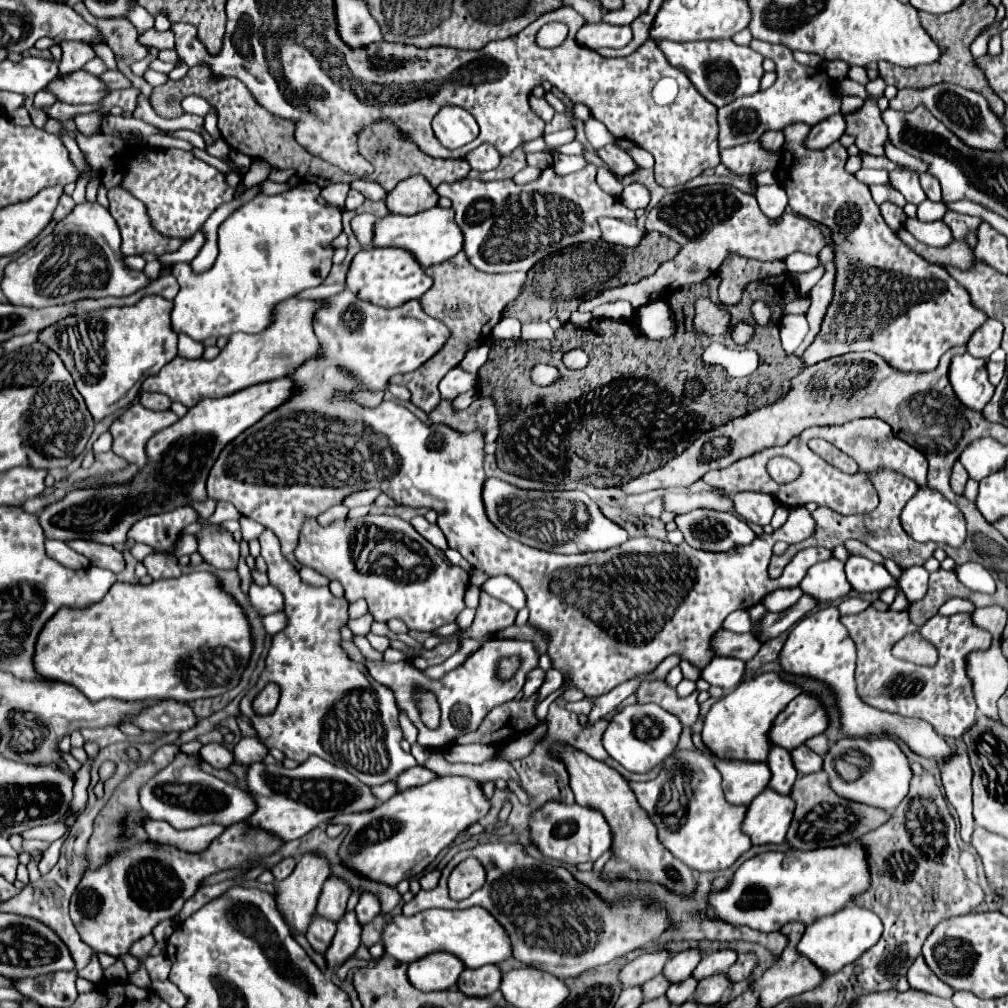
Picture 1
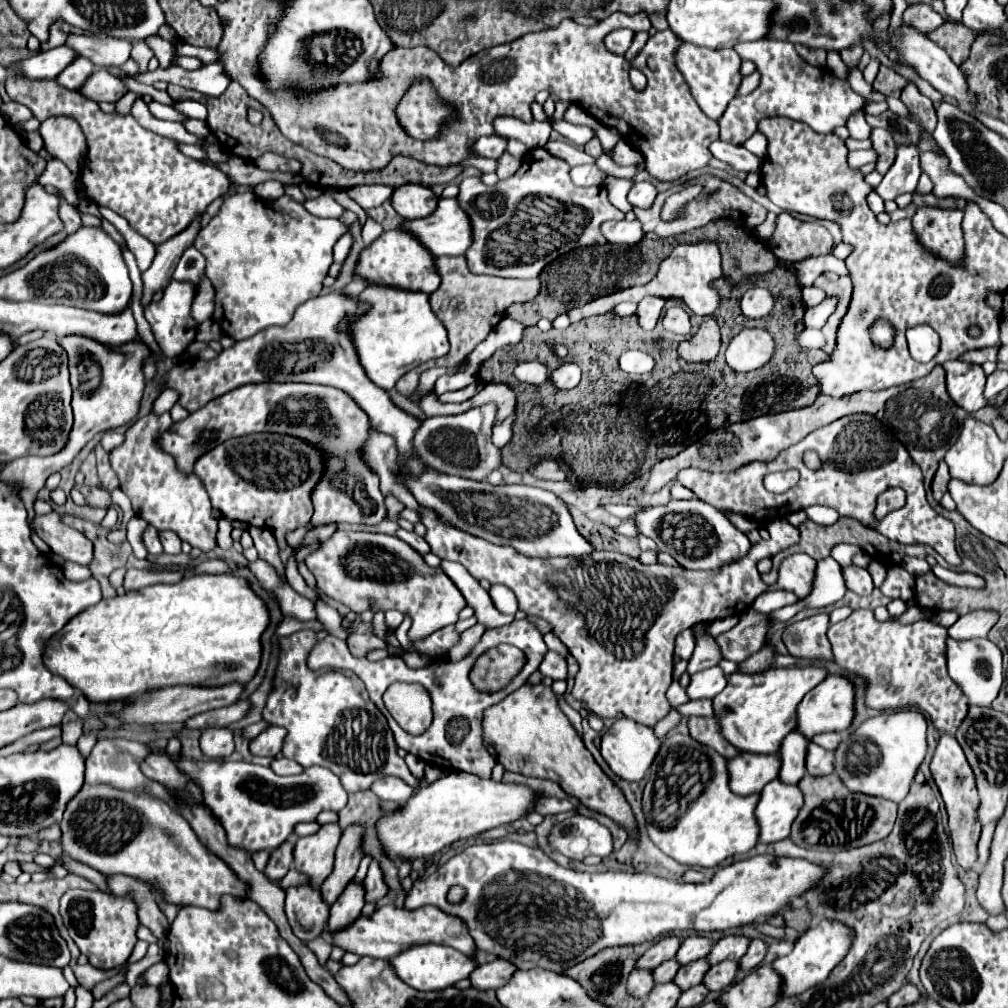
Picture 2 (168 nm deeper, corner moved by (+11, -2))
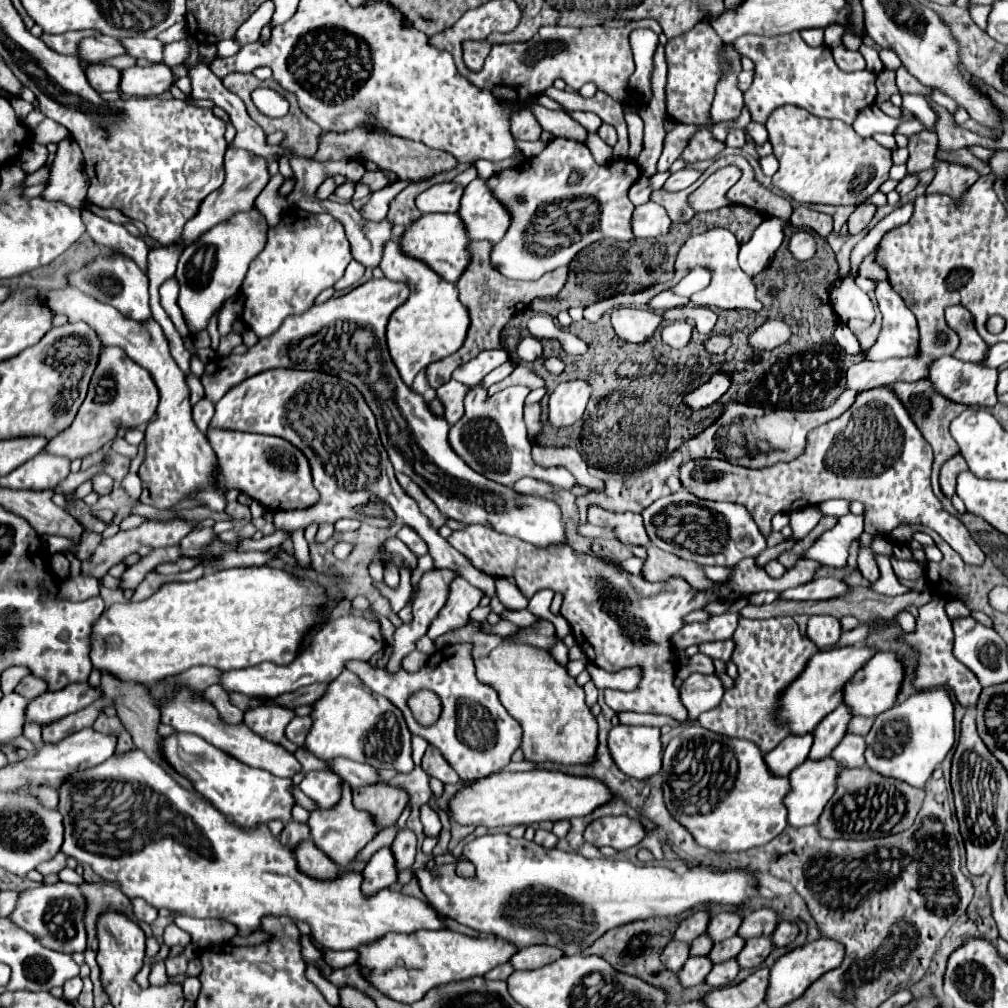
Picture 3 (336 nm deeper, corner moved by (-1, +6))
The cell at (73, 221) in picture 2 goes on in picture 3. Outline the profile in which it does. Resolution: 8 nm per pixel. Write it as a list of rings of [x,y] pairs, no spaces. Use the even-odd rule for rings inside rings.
[[[82,208],[80,212],[82,212],[82,222],[86,224],[88,234],[98,244],[104,244],[116,252],[124,252],[126,256],[130,256],[140,266],[142,272],[148,272],[148,260],[146,260],[148,250],[140,238],[134,238],[124,226],[114,224],[110,220],[104,220],[88,208]]]

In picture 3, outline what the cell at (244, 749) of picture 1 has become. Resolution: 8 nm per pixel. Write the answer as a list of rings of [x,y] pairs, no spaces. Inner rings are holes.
[[[306,716],[306,718],[294,718],[288,726],[286,726],[286,738],[290,740],[290,742],[296,742],[298,746],[302,746],[304,744],[304,738],[306,738],[306,734],[308,734],[308,730],[310,730],[310,726],[312,726],[312,720]]]

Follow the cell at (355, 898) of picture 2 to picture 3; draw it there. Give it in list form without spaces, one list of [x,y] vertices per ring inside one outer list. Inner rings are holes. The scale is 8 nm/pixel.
[[[390,848],[378,850],[362,870],[362,892],[364,896],[374,896],[378,890],[388,888],[396,882],[396,866],[392,862]]]

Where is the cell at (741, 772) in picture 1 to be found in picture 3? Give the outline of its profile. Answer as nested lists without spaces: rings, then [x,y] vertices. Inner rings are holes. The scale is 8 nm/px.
[[[806,734],[804,738],[784,738],[774,750],[764,754],[764,762],[774,776],[788,776],[796,766],[806,760],[810,746],[810,734]]]

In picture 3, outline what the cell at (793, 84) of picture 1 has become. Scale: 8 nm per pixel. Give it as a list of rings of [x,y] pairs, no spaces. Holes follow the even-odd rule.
[[[794,31],[784,36],[774,36],[774,38],[766,38],[766,36],[740,36],[736,38],[734,42],[736,50],[742,54],[742,56],[748,56],[752,58],[752,62],[756,64],[754,68],[754,82],[752,86],[744,92],[744,104],[746,108],[750,110],[750,116],[752,116],[752,122],[758,122],[758,124],[766,124],[768,116],[772,110],[776,110],[778,106],[784,106],[784,104],[794,104],[794,106],[800,106],[804,110],[808,110],[810,114],[818,116],[818,118],[838,118],[846,124],[852,124],[858,116],[858,112],[866,106],[870,106],[876,98],[876,88],[874,88],[874,80],[876,76],[868,70],[860,70],[860,72],[844,72],[836,66],[834,58],[832,58],[832,52],[830,48],[826,46],[818,46],[818,48],[812,48],[808,46],[800,32]]]

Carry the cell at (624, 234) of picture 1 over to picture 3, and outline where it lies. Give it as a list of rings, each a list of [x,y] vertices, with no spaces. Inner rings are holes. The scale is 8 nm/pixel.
[[[654,202],[636,206],[632,214],[634,238],[656,238],[666,234],[670,228],[670,218],[666,210]]]

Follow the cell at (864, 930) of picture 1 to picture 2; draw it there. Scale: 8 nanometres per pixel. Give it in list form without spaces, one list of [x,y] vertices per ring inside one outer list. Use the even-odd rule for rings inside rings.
[[[822,920],[818,922],[814,928],[806,930],[800,940],[796,942],[794,950],[788,956],[776,958],[772,962],[772,968],[780,974],[782,978],[782,992],[780,998],[788,998],[788,996],[798,996],[802,992],[806,992],[808,988],[824,982],[828,978],[828,974],[834,970],[834,966],[846,956],[848,946],[852,944],[852,930],[840,922],[830,922],[830,920]]]

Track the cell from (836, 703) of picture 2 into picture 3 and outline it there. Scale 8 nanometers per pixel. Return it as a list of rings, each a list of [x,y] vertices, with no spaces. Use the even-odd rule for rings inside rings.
[[[882,652],[882,654],[874,654],[846,684],[842,690],[842,704],[848,706],[852,710],[854,716],[878,716],[882,712],[886,712],[888,708],[894,706],[896,694],[900,690],[900,682],[902,682],[902,664],[898,662],[896,654],[892,652]]]

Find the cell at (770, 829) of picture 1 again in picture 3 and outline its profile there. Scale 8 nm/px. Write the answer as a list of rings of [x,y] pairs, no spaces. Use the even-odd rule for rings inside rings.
[[[822,758],[822,760],[806,760],[798,768],[790,772],[790,792],[784,796],[784,806],[788,810],[788,826],[810,826],[816,822],[820,816],[820,810],[828,802],[828,798],[836,790],[836,774],[840,772],[840,766],[832,762],[832,758]]]

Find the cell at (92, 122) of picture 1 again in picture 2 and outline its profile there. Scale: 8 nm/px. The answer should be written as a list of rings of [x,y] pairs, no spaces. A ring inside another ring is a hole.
[[[48,118],[40,126],[46,152],[64,162],[74,176],[80,174],[82,160],[86,154],[84,134],[72,118]]]

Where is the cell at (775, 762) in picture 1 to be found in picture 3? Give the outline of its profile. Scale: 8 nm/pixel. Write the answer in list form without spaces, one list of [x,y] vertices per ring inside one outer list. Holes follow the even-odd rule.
[[[838,706],[834,712],[830,712],[826,718],[822,718],[822,722],[812,732],[814,744],[810,748],[808,760],[826,758],[834,750],[834,746],[842,740],[844,726],[848,724],[850,718],[852,718],[852,714],[850,714],[850,710],[846,706]]]

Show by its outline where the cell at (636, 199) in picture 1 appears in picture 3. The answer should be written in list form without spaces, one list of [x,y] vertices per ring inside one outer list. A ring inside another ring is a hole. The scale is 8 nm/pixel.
[[[684,168],[684,170],[680,170],[680,172],[674,172],[674,174],[670,174],[670,178],[664,182],[662,190],[666,190],[666,192],[682,190],[682,188],[690,186],[700,174],[702,174],[700,170],[692,170],[692,168]]]

